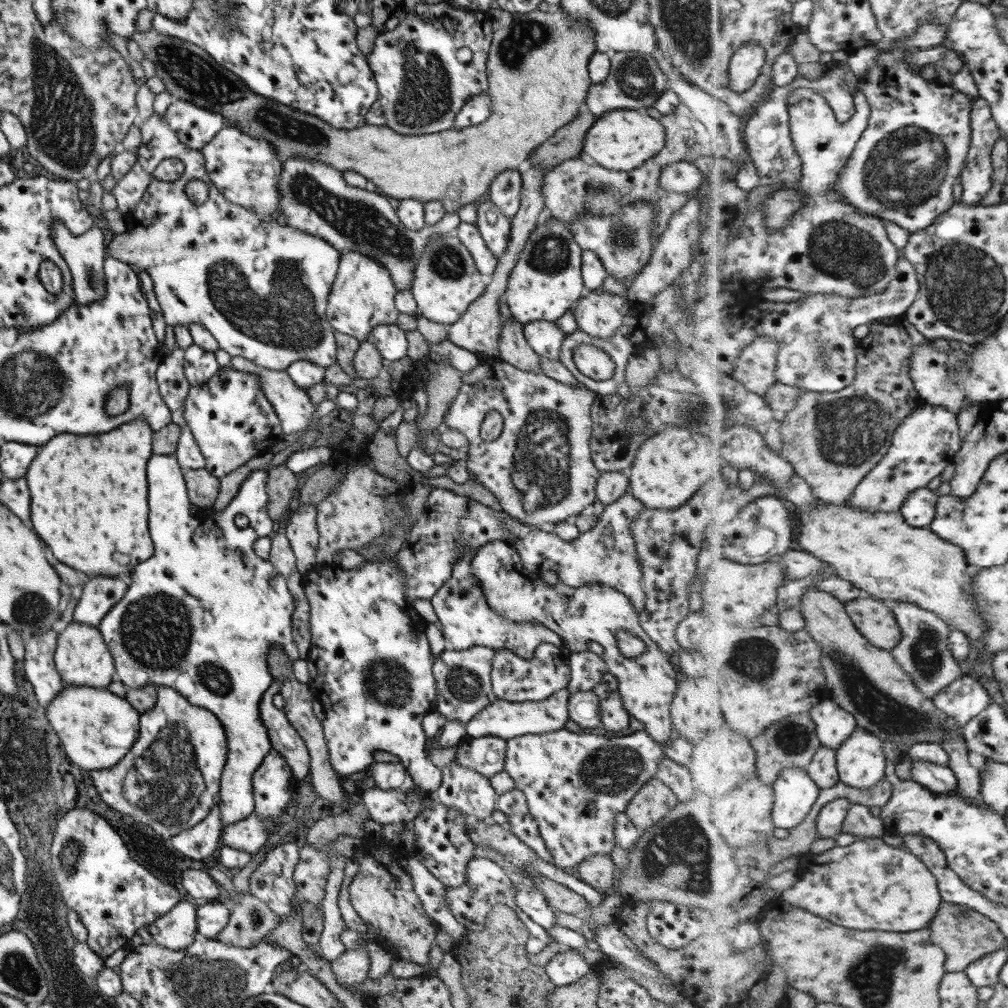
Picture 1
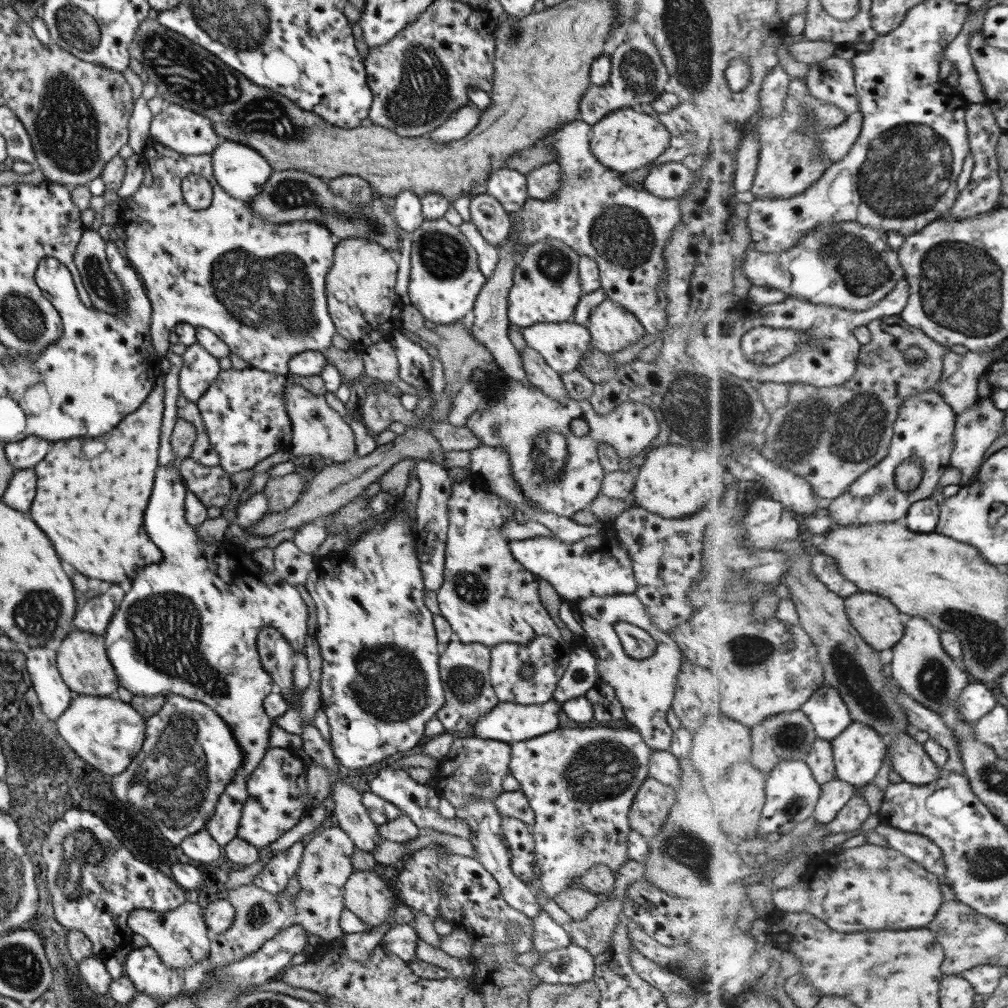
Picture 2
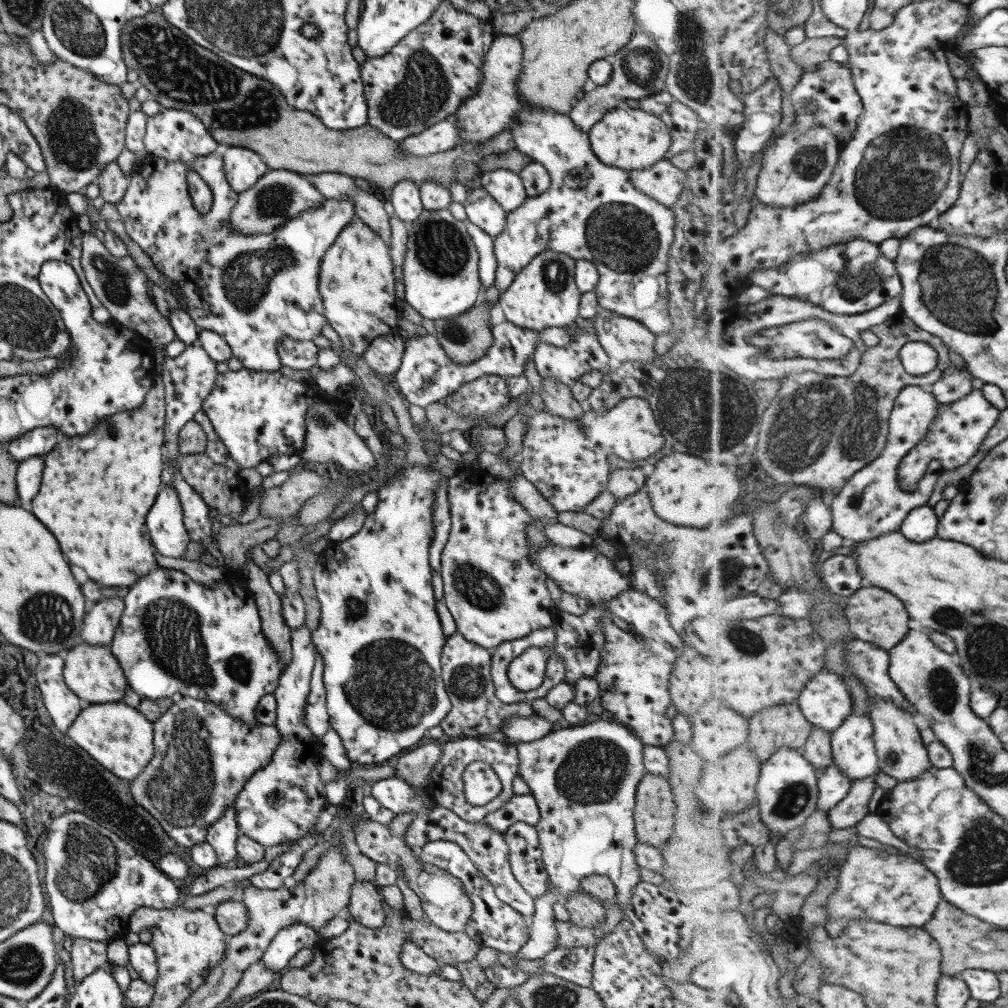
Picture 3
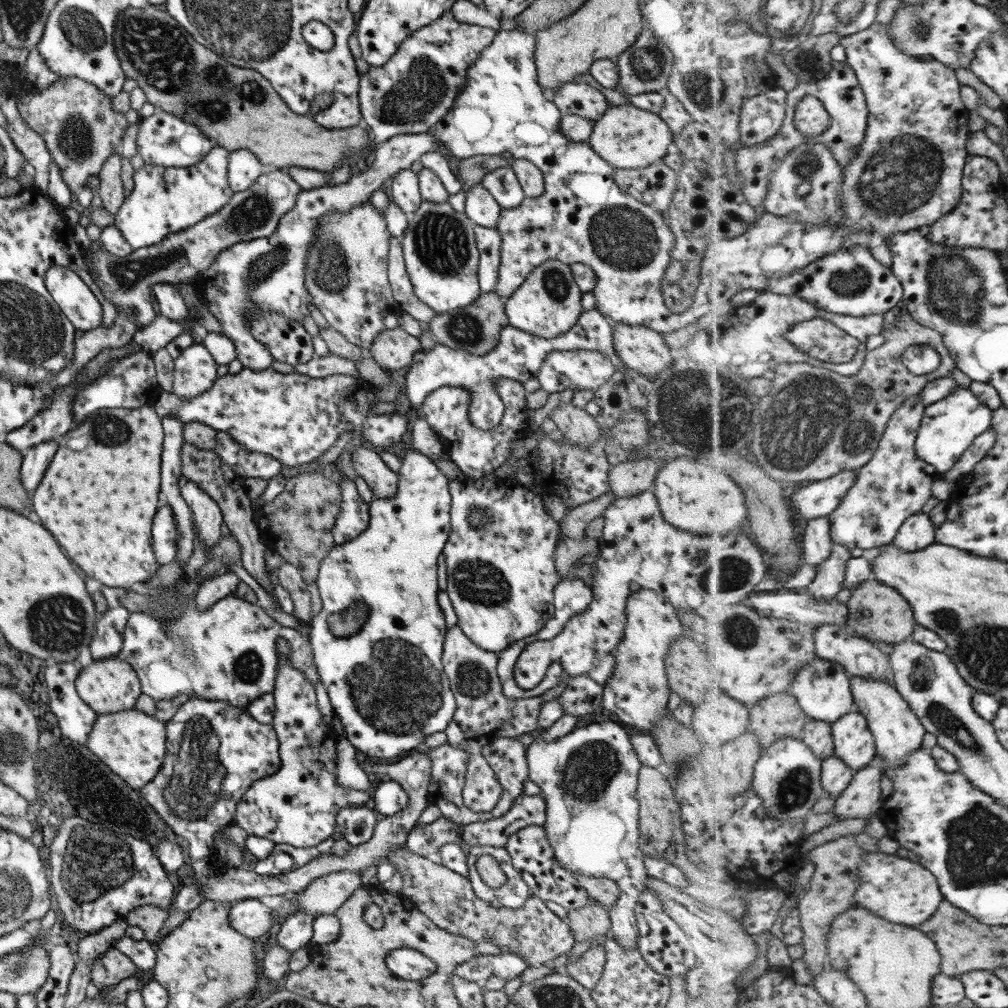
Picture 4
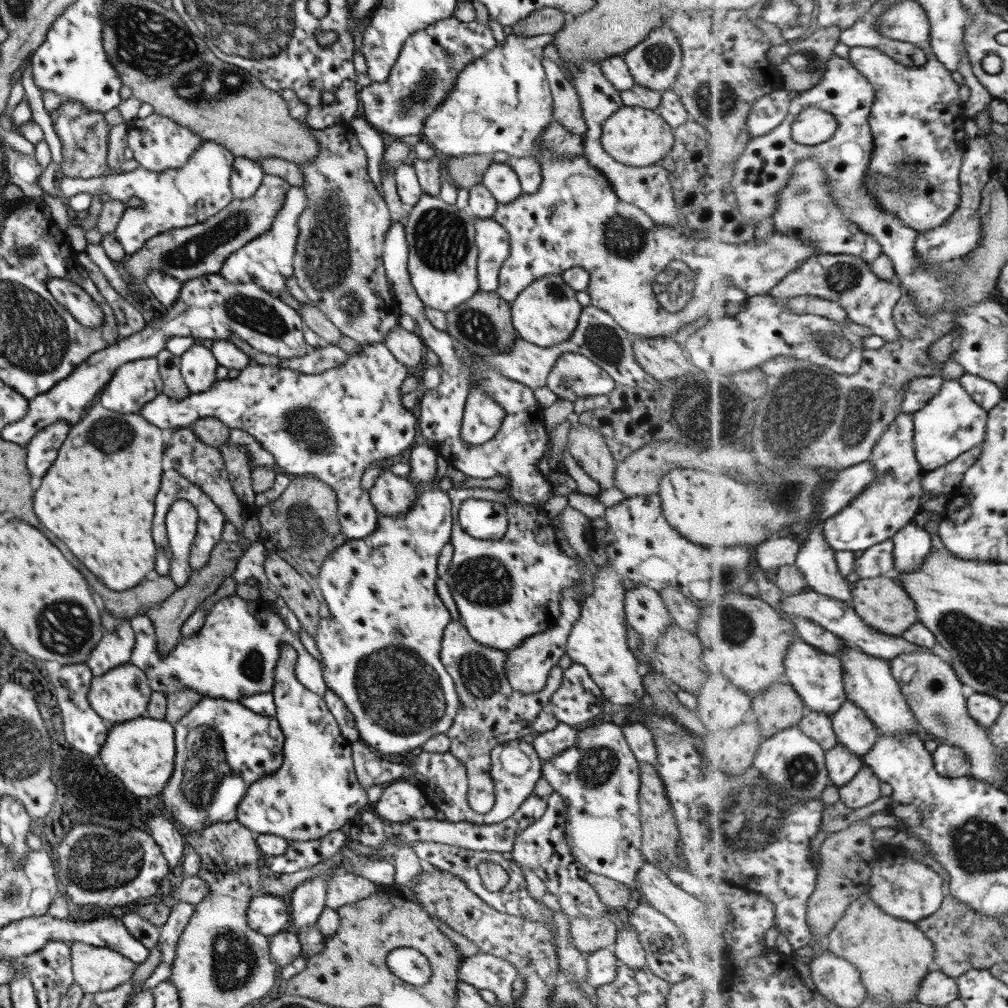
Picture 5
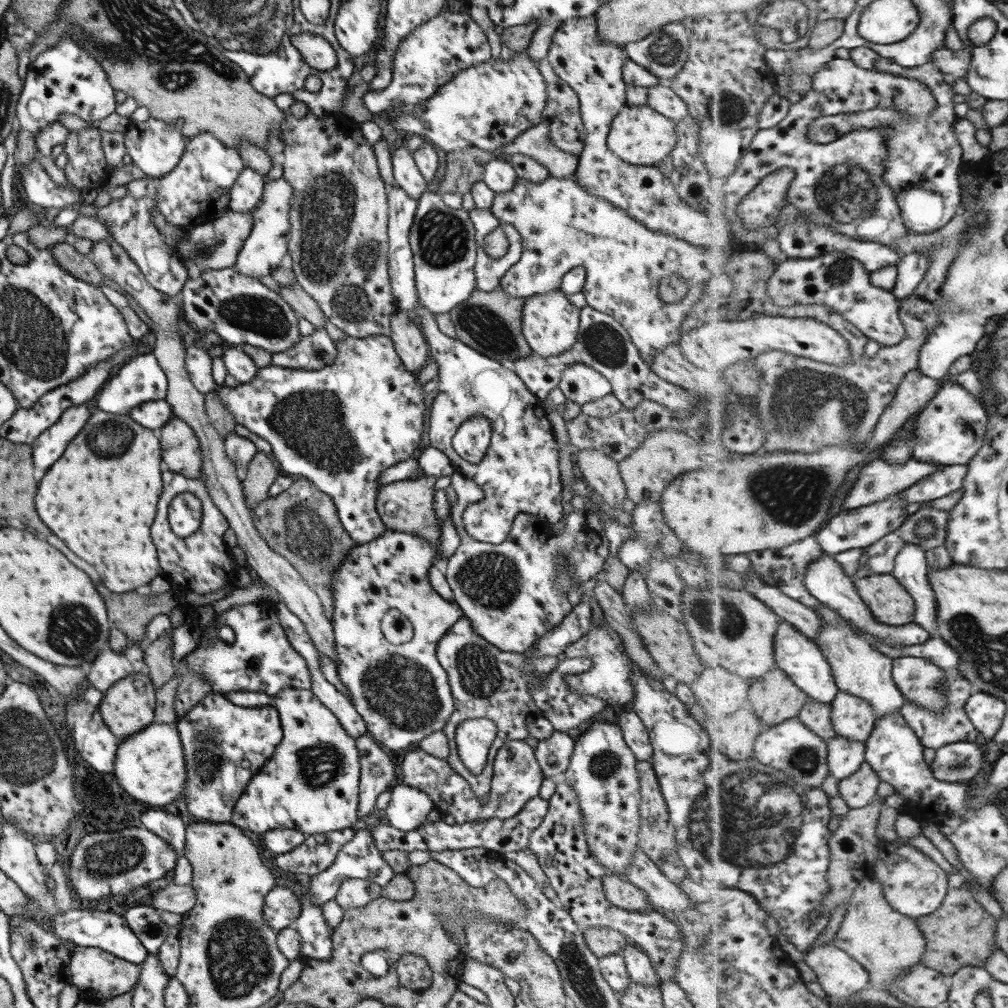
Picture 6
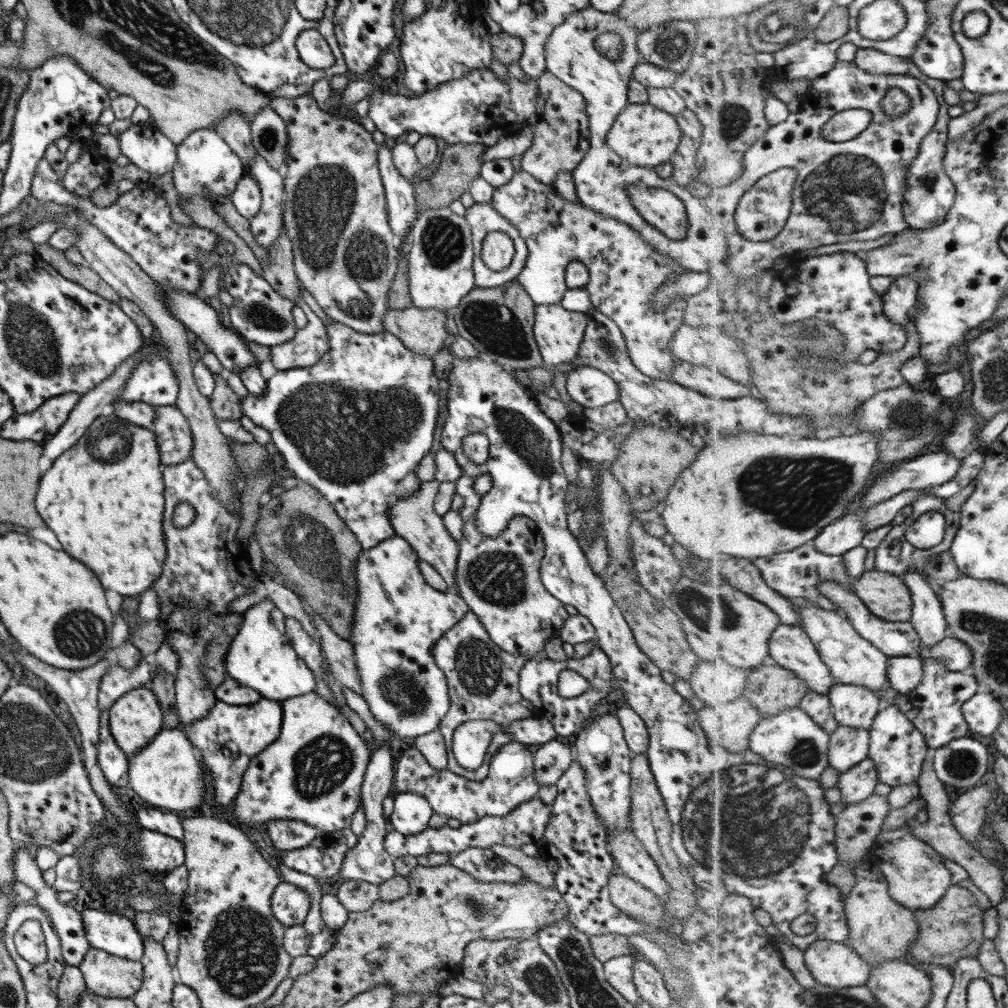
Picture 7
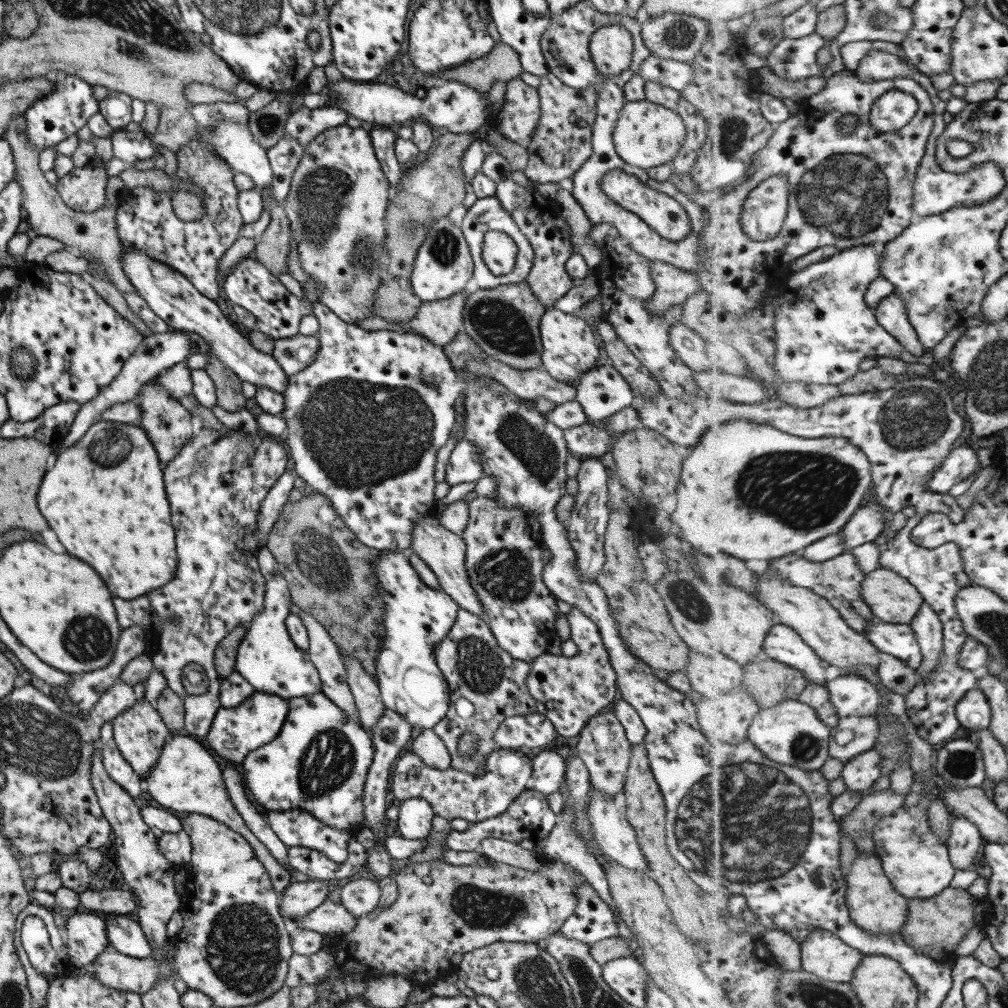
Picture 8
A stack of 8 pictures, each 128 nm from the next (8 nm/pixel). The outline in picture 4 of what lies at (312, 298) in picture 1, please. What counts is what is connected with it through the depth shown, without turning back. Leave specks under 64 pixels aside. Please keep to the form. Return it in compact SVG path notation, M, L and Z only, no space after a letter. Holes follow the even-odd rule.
M431 130L424 133L395 135L375 145L375 154L370 168L360 174L353 174L345 183L301 190L295 198L295 204L289 212L285 212L275 231L267 237L237 242L219 252L209 268L199 272L197 278L189 283L196 294L200 295L209 314L219 322L225 338L235 346L235 359L242 367L253 370L266 370L274 359L265 345L255 340L245 323L245 316L251 310L259 312L275 312L285 320L303 324L309 314L310 295L305 289L306 257L311 244L315 241L319 218L331 214L343 214L359 202L365 202L371 192L385 188L387 182L399 172L418 161L425 152L442 152L439 141ZM214 146L193 166L164 167L145 163L132 174L131 193L114 214L114 225L132 250L159 245L168 235L194 226L202 218L215 214L234 193L226 179L228 152Z

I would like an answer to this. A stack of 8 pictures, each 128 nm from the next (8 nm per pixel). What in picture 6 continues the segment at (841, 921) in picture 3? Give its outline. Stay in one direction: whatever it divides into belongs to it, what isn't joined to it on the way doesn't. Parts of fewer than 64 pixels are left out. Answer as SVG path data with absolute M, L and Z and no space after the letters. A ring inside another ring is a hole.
M901 839L895 840L891 844L891 848L887 844L887 856L885 856L885 844L883 844L881 858L877 859L873 865L872 874L882 883L886 898L891 906L901 914L911 916L916 920L939 910L950 890L947 888L949 876L946 870L927 854L916 847L907 845Z

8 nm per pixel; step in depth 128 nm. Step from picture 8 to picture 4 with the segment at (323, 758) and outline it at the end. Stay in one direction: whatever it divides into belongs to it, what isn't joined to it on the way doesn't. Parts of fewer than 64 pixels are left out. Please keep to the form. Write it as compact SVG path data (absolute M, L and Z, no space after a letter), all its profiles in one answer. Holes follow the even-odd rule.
M278 642L277 653L279 653L279 664L277 664L273 690L270 693L274 701L271 725L278 741L280 766L274 774L253 782L243 793L235 805L232 824L239 826L248 836L265 838L273 844L288 844L296 848L306 848L316 846L332 834L335 828L335 815L339 809L369 805L371 795L361 790L341 789L335 785L333 768L336 757L334 756L334 744L331 742L335 733L331 725L321 723L316 706L317 698L315 698L314 688L309 683L309 679L303 675L303 671L299 671L289 664L287 642Z

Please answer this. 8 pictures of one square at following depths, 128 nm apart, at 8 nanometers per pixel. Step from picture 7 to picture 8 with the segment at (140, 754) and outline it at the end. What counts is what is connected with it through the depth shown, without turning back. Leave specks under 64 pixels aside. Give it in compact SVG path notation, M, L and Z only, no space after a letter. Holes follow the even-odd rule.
M186 733L172 734L170 740L163 744L161 753L154 762L154 766L142 778L140 778L141 790L151 796L159 806L175 812L185 812L185 814L200 814L204 817L215 819L227 825L231 830L241 834L255 854L255 857L265 867L271 884L277 896L285 891L285 887L293 882L290 874L282 865L271 857L265 846L251 834L251 830L245 826L243 818L237 814L233 808L231 800L225 791L219 762L206 749L202 741L188 736Z

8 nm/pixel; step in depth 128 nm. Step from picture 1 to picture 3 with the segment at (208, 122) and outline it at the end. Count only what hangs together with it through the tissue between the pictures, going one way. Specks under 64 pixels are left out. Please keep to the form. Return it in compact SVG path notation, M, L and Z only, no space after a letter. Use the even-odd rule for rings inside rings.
M161 109L157 114L147 117L143 146L146 153L155 157L165 161L183 161L187 165L195 160L195 157L208 155L220 147L199 119L187 110L177 109Z

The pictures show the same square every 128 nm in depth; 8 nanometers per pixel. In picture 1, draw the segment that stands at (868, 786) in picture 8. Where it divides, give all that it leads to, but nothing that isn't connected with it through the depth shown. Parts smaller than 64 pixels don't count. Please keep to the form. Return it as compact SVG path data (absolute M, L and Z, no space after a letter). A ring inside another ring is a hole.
M855 804L849 808L841 833L878 838L886 833L886 822L881 816L873 816L869 807Z

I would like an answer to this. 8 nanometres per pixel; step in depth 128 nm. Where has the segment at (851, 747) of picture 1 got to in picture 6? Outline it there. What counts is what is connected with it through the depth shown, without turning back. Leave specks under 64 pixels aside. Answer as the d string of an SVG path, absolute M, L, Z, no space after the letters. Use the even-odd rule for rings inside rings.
M840 691L832 705L834 730L846 740L865 743L875 728L877 716L869 702Z

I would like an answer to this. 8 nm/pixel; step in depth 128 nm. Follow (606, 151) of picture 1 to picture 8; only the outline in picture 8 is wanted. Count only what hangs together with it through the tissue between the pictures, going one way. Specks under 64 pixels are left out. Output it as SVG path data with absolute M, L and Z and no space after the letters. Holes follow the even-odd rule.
M643 98L624 102L611 131L611 138L614 150L623 162L640 169L650 169L665 165L677 154L685 138L685 126L675 111Z

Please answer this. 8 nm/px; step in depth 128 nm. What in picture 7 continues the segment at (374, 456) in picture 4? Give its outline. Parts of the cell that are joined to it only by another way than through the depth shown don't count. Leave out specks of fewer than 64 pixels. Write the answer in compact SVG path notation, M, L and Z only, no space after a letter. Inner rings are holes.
M435 479L421 481L411 495L399 497L394 504L390 505L390 522L395 535L409 543L419 560L431 565L443 577L449 592L457 594L455 561L458 555L458 543L451 538L450 534L447 534L442 518L433 510L433 501L439 483Z

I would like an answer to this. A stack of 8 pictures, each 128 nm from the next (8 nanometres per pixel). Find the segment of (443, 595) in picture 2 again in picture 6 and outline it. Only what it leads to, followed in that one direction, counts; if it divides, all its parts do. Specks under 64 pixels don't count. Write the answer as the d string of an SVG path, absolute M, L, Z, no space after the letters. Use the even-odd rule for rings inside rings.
M457 472L451 473L450 486L455 491L457 500L449 506L448 516L455 526L455 532L459 536L459 546L455 552L447 559L446 569L444 572L445 580L452 592L453 601L461 610L463 617L467 618L471 624L471 630L485 640L502 650L503 652L523 653L531 650L531 645L539 640L539 637L554 626L557 626L567 613L571 612L571 604L567 601L567 595L555 587L555 576L559 570L559 560L565 556L570 560L573 570L573 582L581 583L595 576L607 557L607 539L603 536L603 524L601 517L592 510L574 510L569 513L563 520L564 530L560 535L552 533L551 524L529 514L517 513L513 517L510 531L503 542L491 544L479 542L469 536L463 530L463 520L461 514L463 509L479 501L483 491L470 478ZM601 530L601 544L592 542L593 534L599 534Z

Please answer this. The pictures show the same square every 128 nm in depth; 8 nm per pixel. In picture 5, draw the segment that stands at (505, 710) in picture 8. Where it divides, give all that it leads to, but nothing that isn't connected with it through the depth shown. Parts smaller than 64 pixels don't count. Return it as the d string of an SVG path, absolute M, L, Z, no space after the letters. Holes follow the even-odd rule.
M451 620L443 629L439 660L452 678L459 707L445 733L450 741L448 752L461 761L465 771L467 804L473 812L485 814L494 804L494 785L490 778L490 751L503 742L527 736L541 712L548 706L549 696L559 688L562 670L551 666L545 684L537 692L517 692L505 678L506 652L493 650L475 642L463 624Z

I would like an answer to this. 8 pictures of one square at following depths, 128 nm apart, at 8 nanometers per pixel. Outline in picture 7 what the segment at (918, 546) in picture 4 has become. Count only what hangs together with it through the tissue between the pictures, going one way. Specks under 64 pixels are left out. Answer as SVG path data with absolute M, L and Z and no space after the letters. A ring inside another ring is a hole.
M907 571L902 578L910 587L914 599L914 612L910 621L921 635L922 645L939 644L949 633L940 595L935 593L927 577L919 571Z

